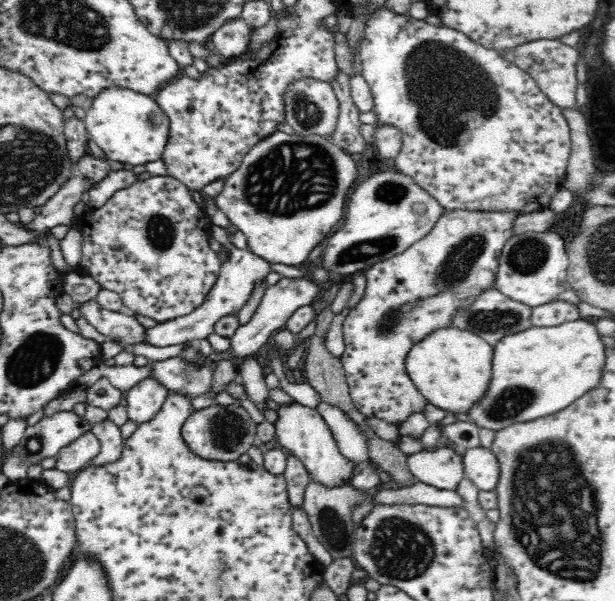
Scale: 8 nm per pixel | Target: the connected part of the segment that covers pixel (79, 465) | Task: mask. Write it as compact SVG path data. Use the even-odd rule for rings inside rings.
M91 430L87 431L58 453L55 469L65 472L71 479L90 465L100 452L100 448L100 440Z

